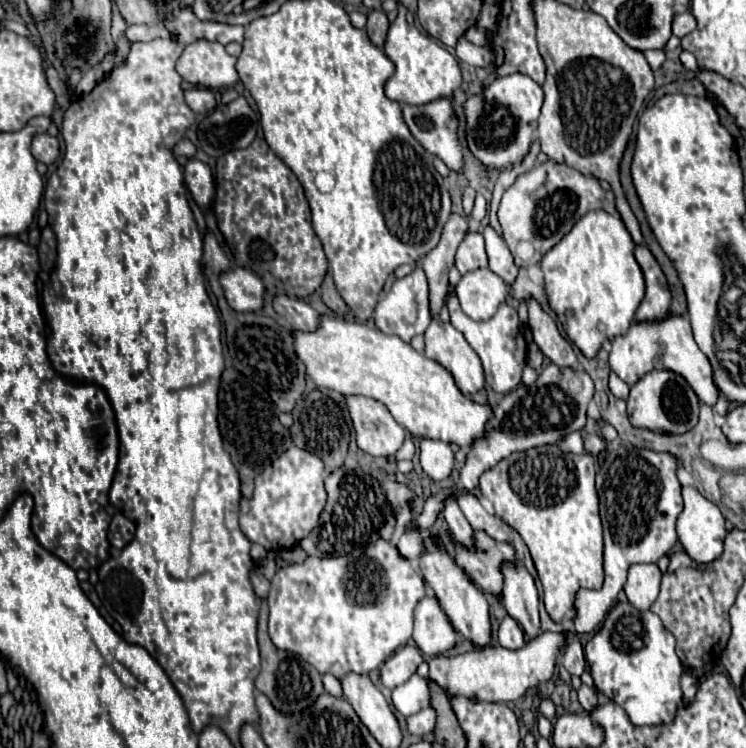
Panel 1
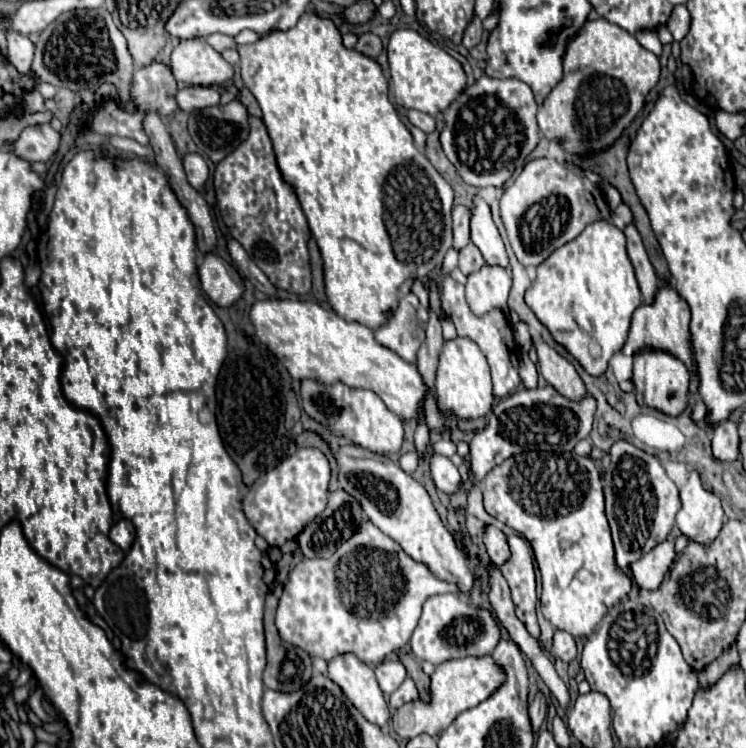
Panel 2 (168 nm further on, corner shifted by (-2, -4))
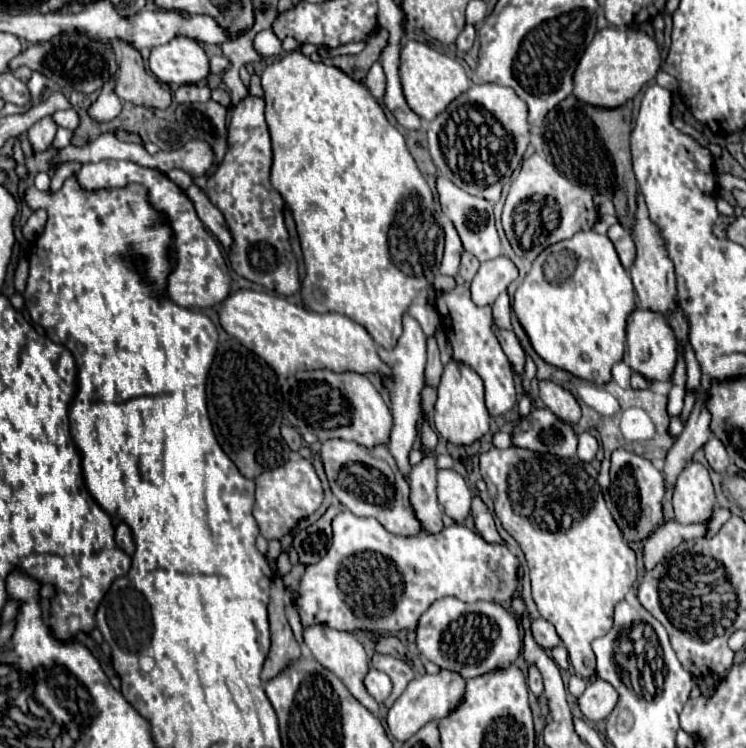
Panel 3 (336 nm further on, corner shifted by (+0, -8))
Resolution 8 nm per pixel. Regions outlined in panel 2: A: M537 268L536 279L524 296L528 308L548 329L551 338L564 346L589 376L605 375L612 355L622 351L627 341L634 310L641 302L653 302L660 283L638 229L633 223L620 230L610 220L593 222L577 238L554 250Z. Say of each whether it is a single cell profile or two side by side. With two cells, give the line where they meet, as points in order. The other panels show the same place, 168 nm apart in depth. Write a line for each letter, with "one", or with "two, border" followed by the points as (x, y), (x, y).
A: two, border (622, 230), (621, 232), (625, 238), (626, 256), (633, 268), (642, 301)

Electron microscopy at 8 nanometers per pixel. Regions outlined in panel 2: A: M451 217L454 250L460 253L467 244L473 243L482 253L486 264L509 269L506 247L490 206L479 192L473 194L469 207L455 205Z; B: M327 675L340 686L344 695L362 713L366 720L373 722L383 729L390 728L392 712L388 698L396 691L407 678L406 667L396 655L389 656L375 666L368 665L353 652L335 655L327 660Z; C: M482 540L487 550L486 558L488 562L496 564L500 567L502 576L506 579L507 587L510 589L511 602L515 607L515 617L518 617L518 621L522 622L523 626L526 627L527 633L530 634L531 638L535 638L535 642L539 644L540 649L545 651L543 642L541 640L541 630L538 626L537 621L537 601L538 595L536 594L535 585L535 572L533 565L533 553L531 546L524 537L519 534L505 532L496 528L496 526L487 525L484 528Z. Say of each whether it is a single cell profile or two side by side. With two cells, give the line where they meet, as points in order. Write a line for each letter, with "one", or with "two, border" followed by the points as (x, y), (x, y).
A: two, border (469, 207), (469, 239), (471, 242)
B: two, border (373, 666), (375, 679), (382, 694), (387, 698)
C: two, border (508, 534), (509, 555), (500, 566)

